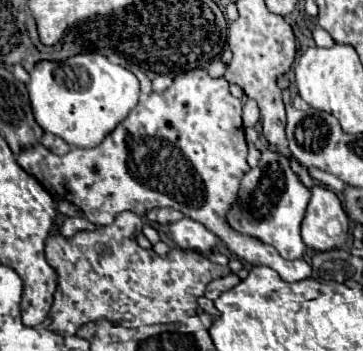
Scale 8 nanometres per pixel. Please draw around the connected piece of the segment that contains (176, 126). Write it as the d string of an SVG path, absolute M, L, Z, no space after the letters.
M203 69L185 71L173 79L169 89L151 93L97 147L71 149L67 155L59 157L43 145L35 145L33 149L21 151L17 155L17 163L27 173L31 173L41 185L45 183L49 193L77 205L93 225L111 225L113 219L123 211L135 211L139 217L143 217L153 207L171 207L203 223L229 247L231 253L235 253L245 263L267 265L289 283L311 277L311 265L305 259L287 261L275 251L275 247L267 247L267 243L259 243L259 239L251 239L251 235L239 235L237 231L231 231L231 225L227 223L227 211L235 205L241 177L249 169L245 159L247 143L243 135L241 101L229 93L229 83L225 77L215 79Z

